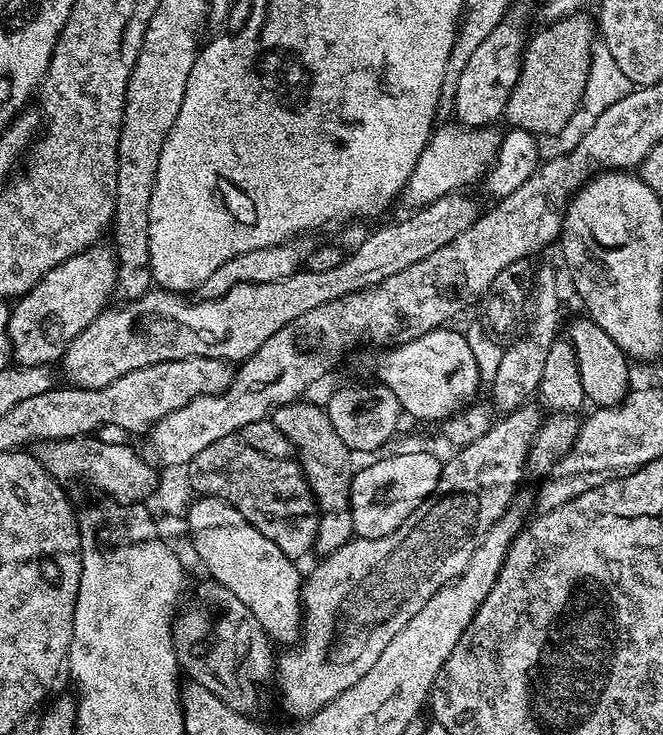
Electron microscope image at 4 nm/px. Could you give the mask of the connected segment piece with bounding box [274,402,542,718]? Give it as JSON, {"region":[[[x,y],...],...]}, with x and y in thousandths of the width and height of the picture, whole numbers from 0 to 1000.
{"region":[[[798,547],[787,551],[781,558],[775,558],[774,561],[756,565],[753,570],[750,570],[747,576],[744,576],[742,580],[736,585],[733,585],[733,588],[727,590],[727,593],[718,600],[709,601],[700,608],[689,608],[686,614],[682,615],[685,616],[683,620],[679,622],[676,627],[674,624],[668,627],[668,637],[665,639],[664,649],[661,650],[658,668],[653,669],[653,672],[646,676],[644,680],[641,680],[633,691],[624,694],[624,697],[618,699],[618,702],[612,705],[609,710],[606,710],[606,716],[600,716],[600,718],[590,727],[587,727],[587,729],[573,732],[549,732],[546,729],[537,729],[535,732],[525,735],[522,737],[522,743],[516,743],[510,748],[504,748],[496,756],[487,758],[487,761],[481,763],[484,767],[480,769],[478,773],[466,781],[466,784],[463,780],[462,788],[456,795],[456,853],[452,857],[452,869],[448,871],[445,876],[430,880],[427,886],[424,886],[428,888],[425,888],[424,893],[421,888],[419,897],[413,903],[413,927],[416,925],[418,933],[422,935],[422,958],[430,963],[431,967],[436,969],[437,973],[454,974],[452,977],[463,977],[474,973],[475,969],[483,969],[486,967],[486,965],[496,962],[504,950],[510,950],[511,947],[529,943],[531,935],[535,933],[535,931],[543,929],[543,925],[546,922],[552,922],[552,917],[558,917],[558,912],[564,906],[564,901],[570,901],[570,890],[576,890],[576,884],[582,884],[582,878],[585,878],[585,875],[594,869],[594,863],[600,863],[600,857],[606,857],[606,852],[612,852],[612,846],[618,846],[618,841],[624,841],[624,835],[630,835],[630,830],[637,830],[637,824],[643,824],[643,819],[649,819],[649,814],[655,814],[655,811],[661,808],[664,803],[671,800],[673,796],[680,795],[683,789],[689,789],[689,786],[692,786],[692,784],[695,784],[695,781],[698,781],[703,776],[703,770],[709,770],[709,759],[715,759],[715,748],[721,748],[724,746],[724,739],[733,732],[733,727],[739,721],[739,716],[745,716],[745,710],[751,710],[751,705],[757,705],[757,699],[774,684],[775,676],[772,676],[772,673],[777,672],[778,663],[781,663],[784,659],[784,650],[787,645],[792,646],[793,633],[796,629],[796,614],[801,612],[802,603],[805,601],[817,576],[817,565],[814,566],[813,558],[808,556],[805,551],[808,550]]]}

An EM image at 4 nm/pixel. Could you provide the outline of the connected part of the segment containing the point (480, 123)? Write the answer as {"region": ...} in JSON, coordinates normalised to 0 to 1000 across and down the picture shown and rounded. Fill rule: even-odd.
{"region":[[[772,8],[760,22],[760,27],[747,35],[736,52],[709,78],[691,110],[691,125],[685,129],[685,139],[679,143],[680,151],[688,151],[686,162],[701,174],[729,174],[741,170],[762,156],[765,135],[775,122],[781,109],[784,86],[793,59],[790,49],[790,26],[796,16],[790,11]]]}

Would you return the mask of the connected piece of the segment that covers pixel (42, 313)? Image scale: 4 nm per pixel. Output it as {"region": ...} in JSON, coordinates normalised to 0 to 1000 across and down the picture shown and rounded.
{"region":[[[140,335],[128,337],[112,351],[81,362],[75,373],[69,373],[38,403],[29,404],[17,415],[12,427],[12,459],[18,467],[18,482],[23,494],[30,498],[53,495],[83,497],[95,486],[97,478],[148,433],[148,427],[164,418],[175,396],[175,344],[163,335]]]}

